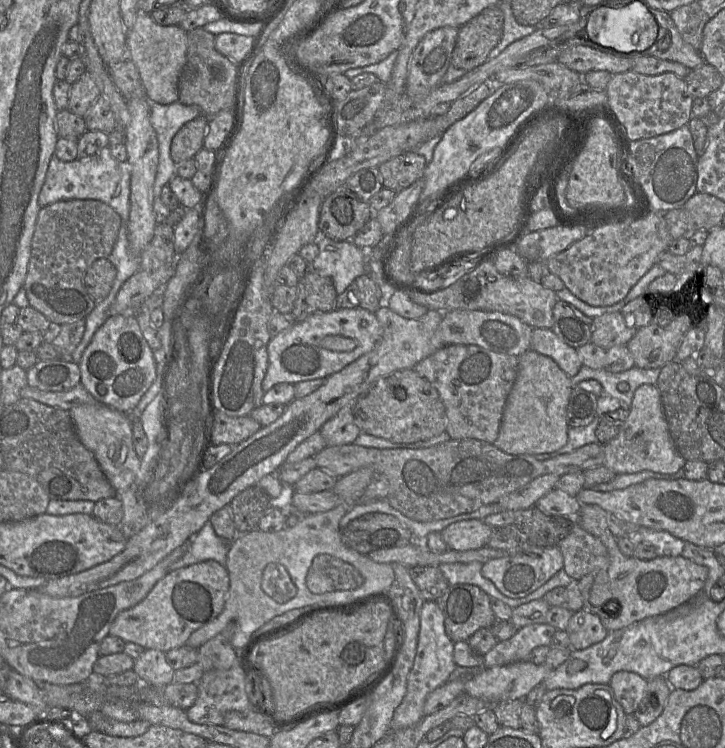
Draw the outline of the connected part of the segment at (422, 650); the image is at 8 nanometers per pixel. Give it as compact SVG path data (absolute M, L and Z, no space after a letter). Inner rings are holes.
M426 600L420 612L420 629L414 664L407 678L405 696L394 711L390 732L412 727L425 716L424 704L428 694L448 682L456 667L462 667L454 662L453 652L454 642L445 632L443 613L437 601Z

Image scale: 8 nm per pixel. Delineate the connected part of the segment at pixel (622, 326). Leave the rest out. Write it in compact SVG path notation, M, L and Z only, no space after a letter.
M620 312L606 313L593 318L591 342L605 350L627 345L636 330L626 325Z

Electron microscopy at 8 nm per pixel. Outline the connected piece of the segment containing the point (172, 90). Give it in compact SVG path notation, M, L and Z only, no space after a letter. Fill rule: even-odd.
M137 10L132 28L127 34L128 58L136 66L147 100L161 105L178 101L178 82L186 63L187 32L178 25L162 26L157 24L142 10Z

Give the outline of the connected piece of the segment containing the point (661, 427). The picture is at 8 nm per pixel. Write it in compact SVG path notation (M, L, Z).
M656 385L639 386L633 396L628 418L619 425L619 432L604 446L603 465L615 474L635 473L643 470L672 474L683 469L686 460L671 438Z

